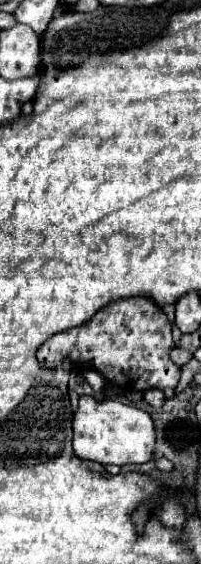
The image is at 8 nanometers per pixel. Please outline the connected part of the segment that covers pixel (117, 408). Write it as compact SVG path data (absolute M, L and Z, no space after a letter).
M88 395L80 397L78 413L74 415L74 453L82 459L128 465L128 463L148 463L152 461L156 445L156 427L152 417L132 405L126 405L118 399L96 401Z

